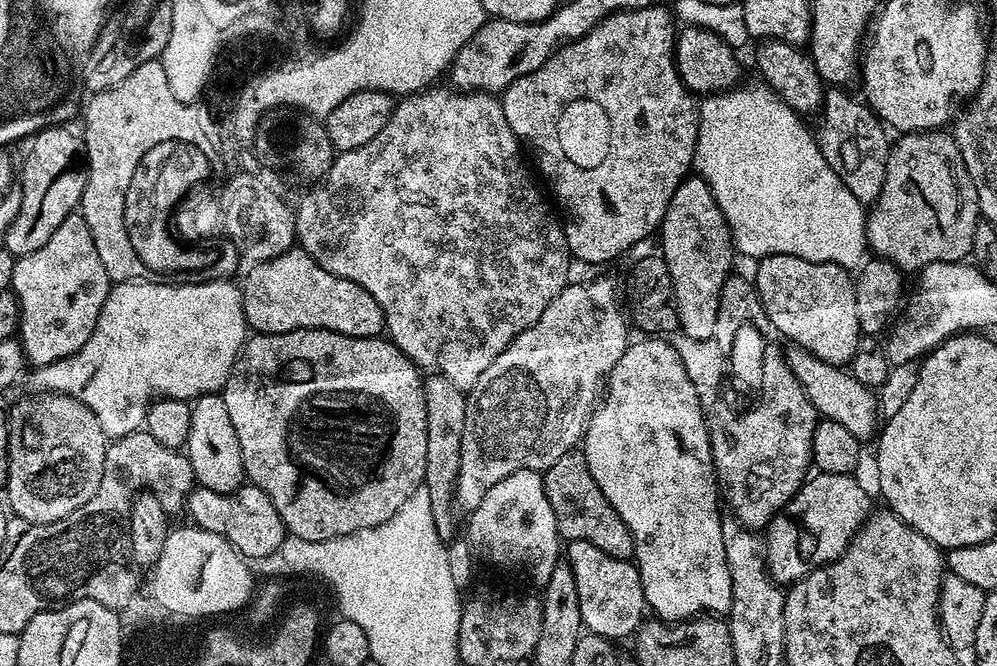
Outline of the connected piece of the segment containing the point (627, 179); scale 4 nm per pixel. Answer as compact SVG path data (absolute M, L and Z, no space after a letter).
M659 3L649 8L630 8L623 12L616 12L613 16L605 18L598 26L594 26L582 38L569 40L545 64L538 66L534 74L526 74L518 78L502 93L504 113L506 122L510 122L510 130L514 130L517 140L527 147L529 144L536 151L540 172L548 179L549 186L556 191L555 203L558 208L560 203L559 211L562 213L568 251L573 261L581 260L584 264L604 264L607 260L618 259L623 252L630 251L635 244L642 243L651 232L653 235L664 220L666 206L670 206L670 198L674 198L674 190L678 190L678 186L686 179L692 168L700 113L693 93L689 92L688 87L681 82L676 69L672 22L674 23L673 13L669 9L667 12Z

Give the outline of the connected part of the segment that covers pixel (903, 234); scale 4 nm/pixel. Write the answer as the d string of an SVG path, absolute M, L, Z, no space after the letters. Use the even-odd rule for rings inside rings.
M947 131L906 132L888 149L886 178L875 204L867 209L864 222L866 244L877 257L889 260L905 273L919 273L930 263L967 261L972 255L974 230L981 223L980 199L962 162L956 139Z

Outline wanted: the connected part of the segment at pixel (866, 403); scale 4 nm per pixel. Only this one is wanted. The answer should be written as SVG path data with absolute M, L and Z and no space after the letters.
M795 346L789 349L784 352L784 361L790 366L794 378L798 378L806 398L810 398L817 414L825 420L842 422L842 426L846 426L846 430L850 430L850 434L854 434L856 440L871 441L878 432L876 397L873 389L858 382L851 371L845 370L841 365L822 362L822 358L810 354L810 350Z

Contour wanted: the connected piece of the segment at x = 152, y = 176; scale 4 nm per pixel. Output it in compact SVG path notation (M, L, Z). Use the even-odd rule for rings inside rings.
M160 144L160 148L152 148L152 152L144 156L144 164L140 164L140 172L136 172L132 188L128 188L128 232L132 232L136 252L140 252L152 268L196 268L196 264L208 260L208 256L196 256L196 252L192 252L192 256L172 256L168 244L178 238L177 234L168 232L168 220L164 220L164 216L148 216L148 212L176 212L182 204L176 196L183 201L189 193L201 187L200 180L206 179L212 171L214 165L204 160L200 144L192 144L192 148L188 148L188 144ZM192 160L196 160L196 164L192 164ZM144 224L147 224L148 232L144 232Z

